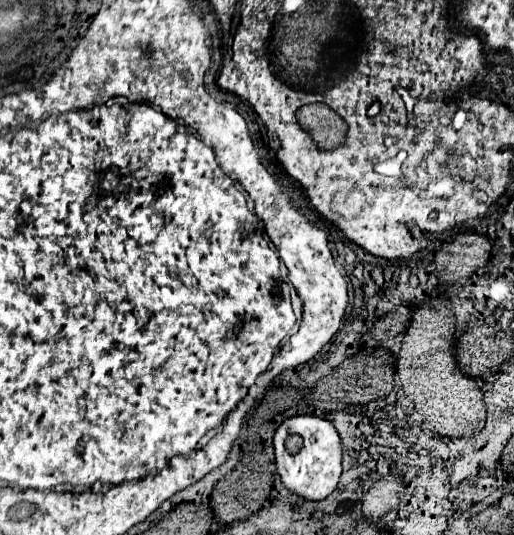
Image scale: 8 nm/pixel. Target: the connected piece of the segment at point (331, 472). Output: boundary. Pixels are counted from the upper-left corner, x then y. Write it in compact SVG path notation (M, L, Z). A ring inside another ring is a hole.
M292 416L286 418L274 434L276 466L282 484L306 500L324 500L330 496L342 472L342 442L334 426L318 416Z

